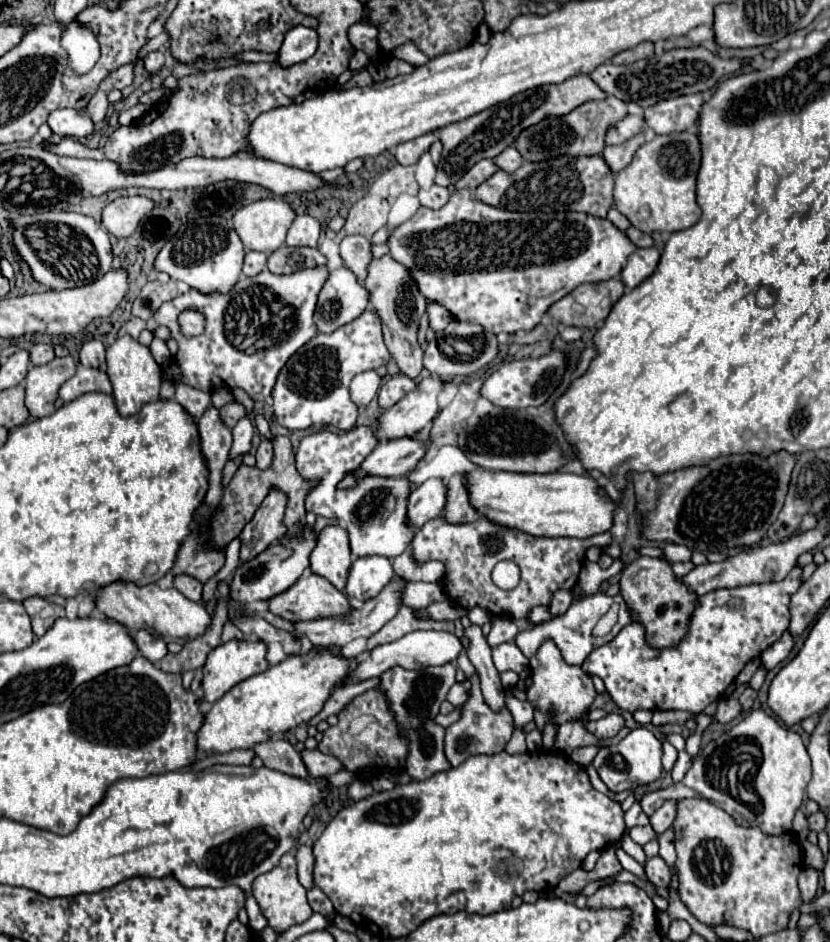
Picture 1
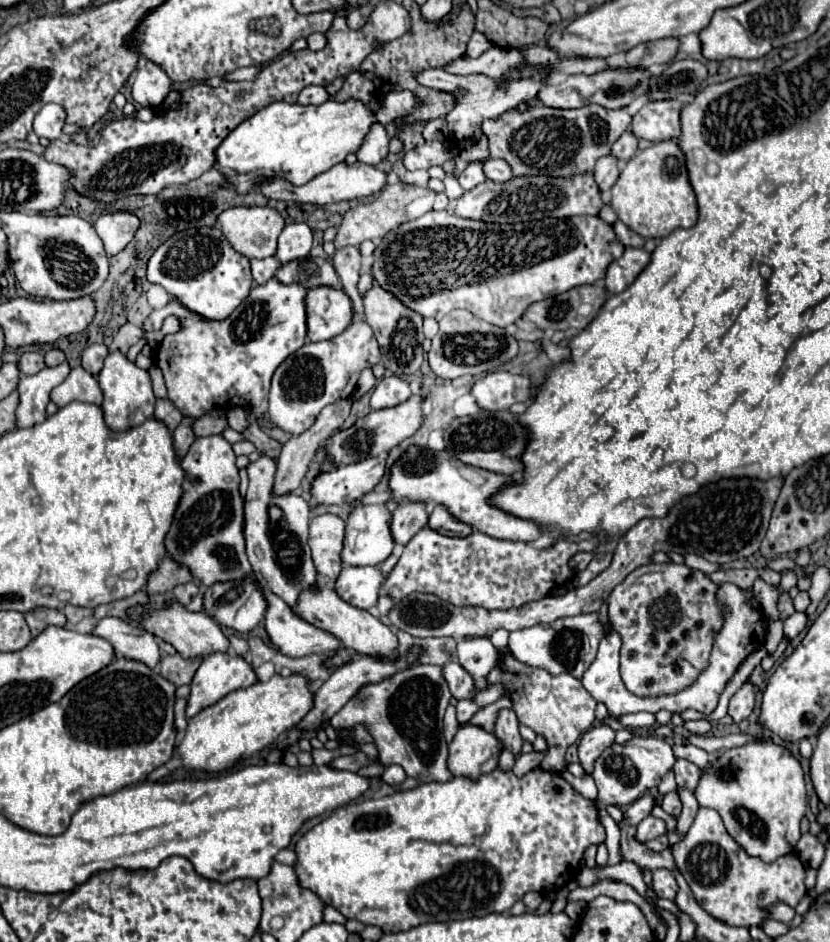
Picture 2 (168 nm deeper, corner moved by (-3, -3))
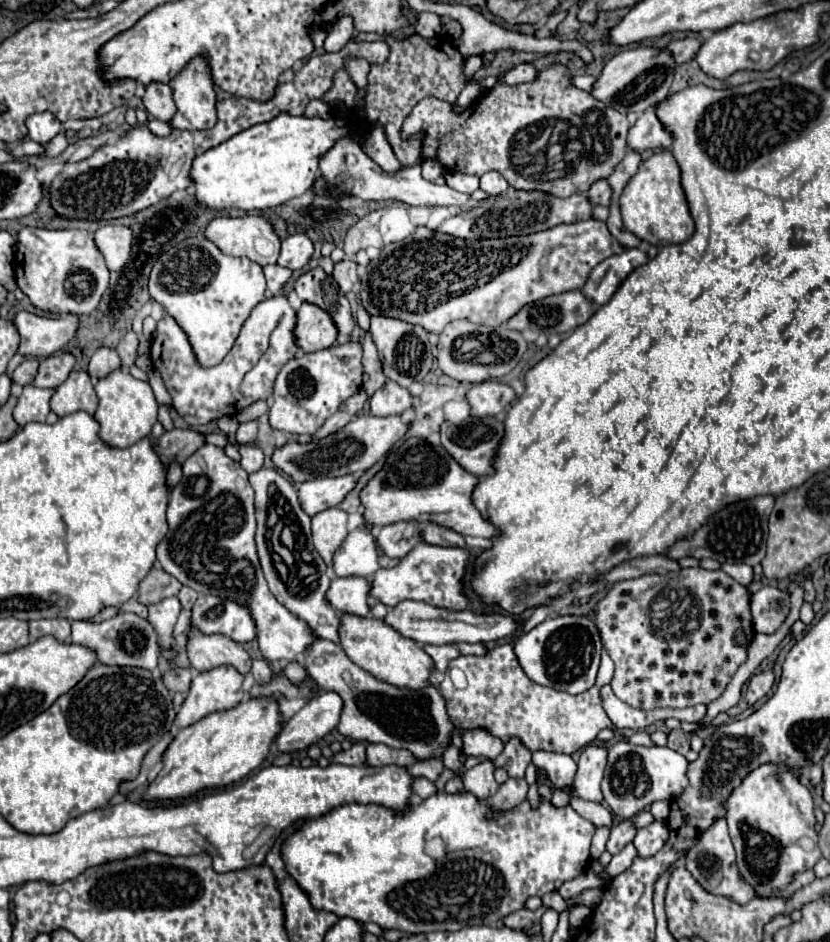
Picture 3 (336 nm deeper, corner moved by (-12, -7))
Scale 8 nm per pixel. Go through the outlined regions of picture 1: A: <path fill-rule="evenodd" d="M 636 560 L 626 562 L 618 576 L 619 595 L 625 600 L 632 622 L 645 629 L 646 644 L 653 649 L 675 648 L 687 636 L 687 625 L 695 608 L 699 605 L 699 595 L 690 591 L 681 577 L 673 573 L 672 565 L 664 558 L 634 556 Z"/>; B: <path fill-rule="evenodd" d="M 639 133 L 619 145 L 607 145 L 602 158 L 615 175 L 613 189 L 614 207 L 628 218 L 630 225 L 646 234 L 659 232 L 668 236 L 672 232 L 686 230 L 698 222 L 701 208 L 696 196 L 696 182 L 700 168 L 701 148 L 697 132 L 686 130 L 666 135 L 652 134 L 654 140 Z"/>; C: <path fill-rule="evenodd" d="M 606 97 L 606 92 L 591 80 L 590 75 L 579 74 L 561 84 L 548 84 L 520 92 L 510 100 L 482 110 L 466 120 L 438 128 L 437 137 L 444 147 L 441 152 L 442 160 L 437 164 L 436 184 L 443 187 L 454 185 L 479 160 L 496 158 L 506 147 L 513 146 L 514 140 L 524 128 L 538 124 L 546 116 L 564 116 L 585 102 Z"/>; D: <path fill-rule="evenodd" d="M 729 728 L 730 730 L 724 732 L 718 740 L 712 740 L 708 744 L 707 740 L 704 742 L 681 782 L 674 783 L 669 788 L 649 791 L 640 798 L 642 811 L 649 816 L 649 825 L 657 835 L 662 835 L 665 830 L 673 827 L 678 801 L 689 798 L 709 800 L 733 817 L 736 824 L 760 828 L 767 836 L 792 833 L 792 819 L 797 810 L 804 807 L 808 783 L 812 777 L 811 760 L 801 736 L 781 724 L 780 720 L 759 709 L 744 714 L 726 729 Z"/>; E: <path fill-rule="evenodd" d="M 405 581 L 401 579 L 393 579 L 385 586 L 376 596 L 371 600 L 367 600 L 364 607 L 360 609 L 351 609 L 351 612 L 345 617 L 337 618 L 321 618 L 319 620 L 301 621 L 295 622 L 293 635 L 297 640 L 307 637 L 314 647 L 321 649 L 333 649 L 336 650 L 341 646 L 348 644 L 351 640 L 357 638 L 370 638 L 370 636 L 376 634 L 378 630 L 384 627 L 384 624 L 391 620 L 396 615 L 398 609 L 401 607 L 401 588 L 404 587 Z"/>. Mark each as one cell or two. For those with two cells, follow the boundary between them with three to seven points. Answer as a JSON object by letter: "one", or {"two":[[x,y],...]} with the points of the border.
{"A":"one","B":{"two":[[647,139],[633,153],[629,162],[615,175]]},"C":"one","D":{"two":[[677,801],[675,799],[667,800],[649,817]]},"E":"one"}

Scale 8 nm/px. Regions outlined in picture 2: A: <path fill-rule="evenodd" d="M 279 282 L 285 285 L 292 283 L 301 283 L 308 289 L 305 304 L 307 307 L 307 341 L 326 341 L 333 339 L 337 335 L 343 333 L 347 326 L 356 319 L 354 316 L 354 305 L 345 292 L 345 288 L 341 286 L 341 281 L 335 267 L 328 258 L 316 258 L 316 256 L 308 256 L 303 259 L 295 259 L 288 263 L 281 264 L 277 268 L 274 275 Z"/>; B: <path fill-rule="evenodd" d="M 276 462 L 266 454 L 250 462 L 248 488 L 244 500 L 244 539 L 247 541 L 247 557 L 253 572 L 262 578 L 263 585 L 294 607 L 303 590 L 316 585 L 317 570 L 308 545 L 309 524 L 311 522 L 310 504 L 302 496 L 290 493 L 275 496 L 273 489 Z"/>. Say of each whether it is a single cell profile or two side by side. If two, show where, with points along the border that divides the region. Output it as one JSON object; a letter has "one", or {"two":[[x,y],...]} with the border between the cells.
{"A":{"two":[[340,286],[320,284],[308,289]]},"B":"one"}

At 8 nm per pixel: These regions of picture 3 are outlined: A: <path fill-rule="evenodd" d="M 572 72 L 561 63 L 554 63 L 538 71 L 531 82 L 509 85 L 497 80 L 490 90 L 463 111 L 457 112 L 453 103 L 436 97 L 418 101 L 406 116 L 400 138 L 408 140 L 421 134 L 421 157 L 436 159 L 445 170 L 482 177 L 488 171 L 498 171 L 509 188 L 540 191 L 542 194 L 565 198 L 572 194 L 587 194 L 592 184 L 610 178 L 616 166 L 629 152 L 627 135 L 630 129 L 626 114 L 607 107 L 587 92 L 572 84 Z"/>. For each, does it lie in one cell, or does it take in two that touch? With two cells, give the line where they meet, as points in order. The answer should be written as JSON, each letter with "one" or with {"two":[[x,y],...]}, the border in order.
{"A":"one"}

